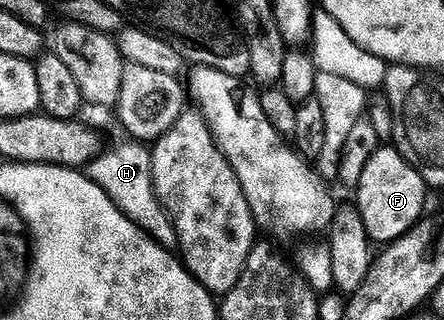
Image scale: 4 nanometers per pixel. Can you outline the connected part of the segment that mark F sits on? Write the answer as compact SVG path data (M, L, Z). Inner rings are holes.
M387 144L380 145L365 164L357 189L357 207L370 241L390 244L409 233L424 217L427 193L427 181L399 155L398 150Z

